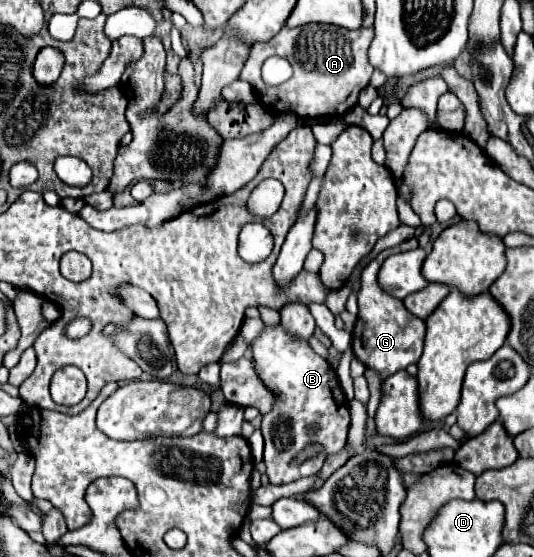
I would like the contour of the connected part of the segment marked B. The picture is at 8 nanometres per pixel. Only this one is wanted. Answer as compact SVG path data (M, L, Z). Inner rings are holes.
M281 325L275 329L265 327L265 331L251 345L251 357L267 387L279 397L275 409L263 415L261 425L261 433L265 439L263 461L267 467L269 481L273 485L281 485L319 473L325 459L331 453L339 453L345 447L349 433L349 403L341 391L335 369L323 357L319 357L309 343L295 341L295 337L287 337ZM311 423L319 425L319 433L313 441L305 435L305 429ZM311 443L321 445L321 451L305 459L303 463L297 463L295 457Z

